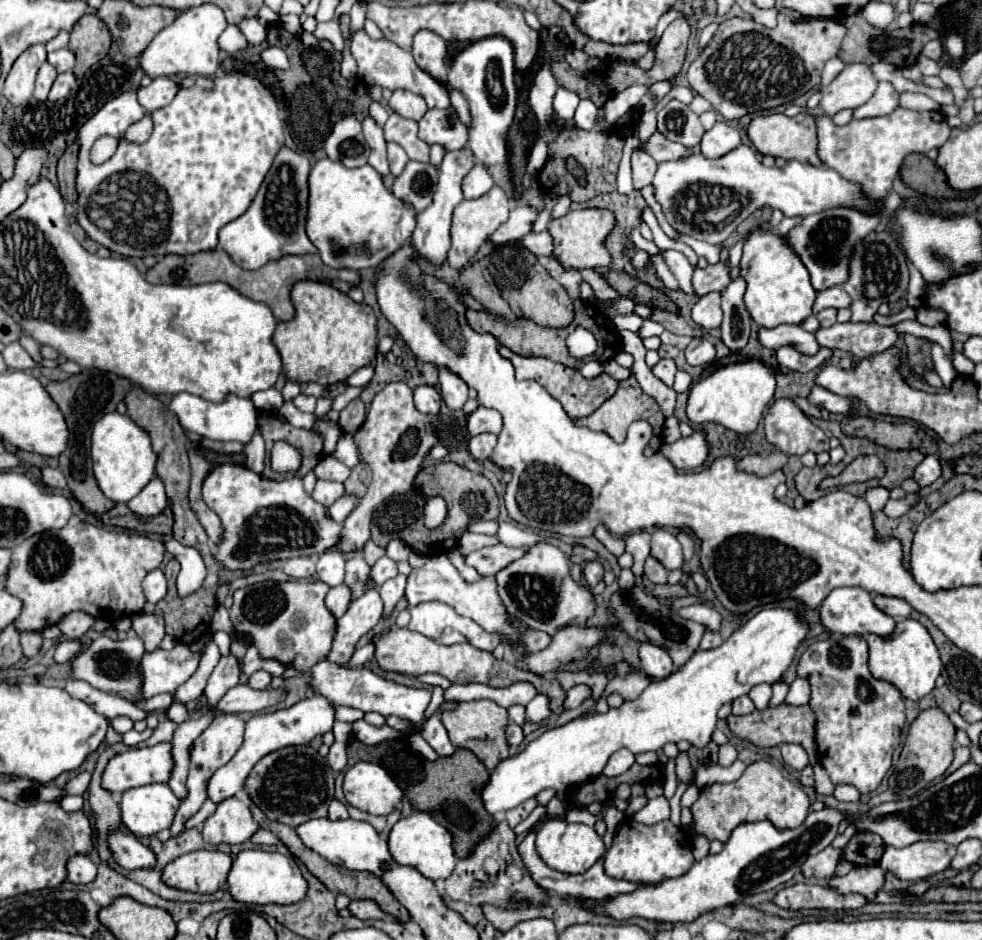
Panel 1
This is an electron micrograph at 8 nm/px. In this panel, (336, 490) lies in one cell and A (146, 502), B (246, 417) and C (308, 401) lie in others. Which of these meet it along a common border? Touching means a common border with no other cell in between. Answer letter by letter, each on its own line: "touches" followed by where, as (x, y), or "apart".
A: apart
B: apart
C: apart

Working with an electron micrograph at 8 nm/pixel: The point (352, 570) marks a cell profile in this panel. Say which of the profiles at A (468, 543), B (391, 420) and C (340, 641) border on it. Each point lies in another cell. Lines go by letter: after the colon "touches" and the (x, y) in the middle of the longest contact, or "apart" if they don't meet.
A: apart
B: touches (350, 549)
C: touches (360, 595)

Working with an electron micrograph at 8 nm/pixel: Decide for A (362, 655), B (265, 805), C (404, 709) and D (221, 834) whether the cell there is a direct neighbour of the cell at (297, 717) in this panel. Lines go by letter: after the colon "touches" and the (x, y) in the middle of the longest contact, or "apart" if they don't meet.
A: apart
B: touches (265, 756)
C: touches (324, 697)
D: touches (232, 796)

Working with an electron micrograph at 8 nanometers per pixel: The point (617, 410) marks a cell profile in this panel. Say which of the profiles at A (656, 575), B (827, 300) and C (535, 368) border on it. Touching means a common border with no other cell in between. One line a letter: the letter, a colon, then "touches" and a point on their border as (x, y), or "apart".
A: apart
B: apart
C: touches (599, 406)

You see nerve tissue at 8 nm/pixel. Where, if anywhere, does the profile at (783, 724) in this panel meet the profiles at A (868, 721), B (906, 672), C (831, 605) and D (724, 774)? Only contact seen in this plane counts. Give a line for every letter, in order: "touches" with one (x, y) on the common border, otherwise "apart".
A: touches (815, 731)
B: apart
C: apart
D: apart

